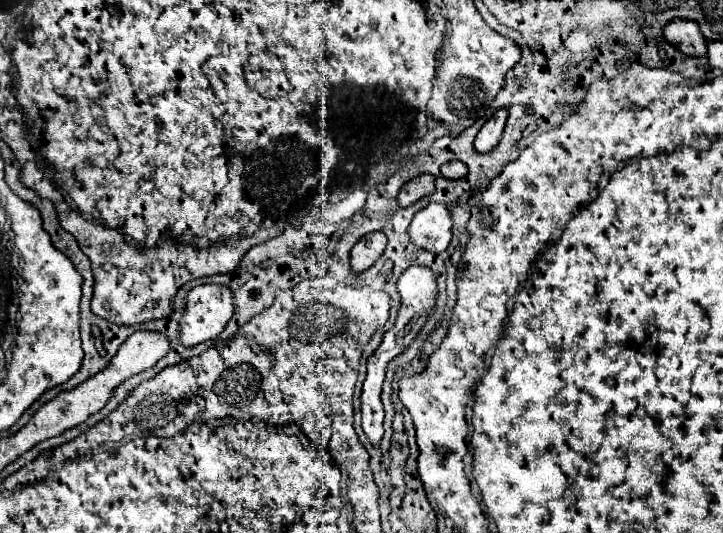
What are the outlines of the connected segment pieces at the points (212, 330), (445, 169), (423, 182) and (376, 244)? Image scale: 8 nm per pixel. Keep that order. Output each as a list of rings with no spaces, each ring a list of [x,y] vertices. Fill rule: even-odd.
[[[200,285],[188,291],[180,319],[180,343],[194,347],[222,333],[234,313],[232,293],[224,285]]]
[[[462,161],[444,163],[444,165],[440,167],[440,171],[442,171],[442,175],[448,177],[448,179],[460,179],[460,177],[464,177],[464,175],[468,173],[468,169],[466,169],[466,165],[464,165]]]
[[[428,173],[418,175],[400,189],[398,203],[400,203],[400,207],[408,207],[408,205],[416,203],[418,199],[430,195],[432,191],[434,191],[434,175],[428,175]]]
[[[376,231],[376,233],[370,233],[370,235],[364,235],[352,249],[350,253],[350,267],[354,273],[362,273],[366,271],[368,267],[372,267],[382,251],[386,247],[386,237],[382,231]]]

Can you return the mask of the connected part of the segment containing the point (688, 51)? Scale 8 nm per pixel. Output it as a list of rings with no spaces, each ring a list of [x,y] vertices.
[[[676,19],[664,27],[664,37],[670,45],[682,51],[688,57],[702,57],[706,55],[706,39],[700,33],[696,21]]]

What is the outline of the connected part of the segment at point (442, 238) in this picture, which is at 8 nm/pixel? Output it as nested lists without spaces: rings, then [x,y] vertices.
[[[430,203],[428,207],[424,207],[414,215],[408,227],[408,237],[416,247],[438,255],[446,251],[450,245],[452,239],[450,227],[452,227],[452,219],[446,205]]]

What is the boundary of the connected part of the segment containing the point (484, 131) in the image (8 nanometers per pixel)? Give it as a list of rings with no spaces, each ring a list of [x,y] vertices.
[[[498,109],[484,123],[484,127],[478,131],[476,141],[474,141],[478,153],[490,153],[500,143],[502,133],[504,133],[504,127],[506,127],[506,117],[508,117],[508,111],[506,109]]]

